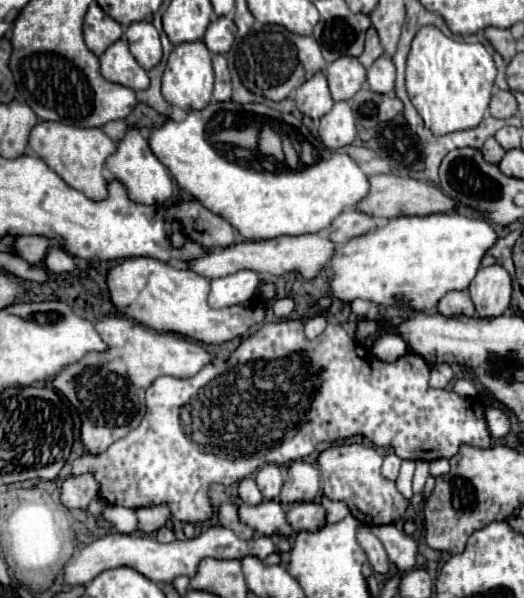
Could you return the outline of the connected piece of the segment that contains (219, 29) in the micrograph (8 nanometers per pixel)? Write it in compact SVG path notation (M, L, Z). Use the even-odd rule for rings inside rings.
M221 16L209 24L203 42L213 54L225 54L225 52L229 52L233 40L235 40L235 34L237 34L235 22L227 16Z

